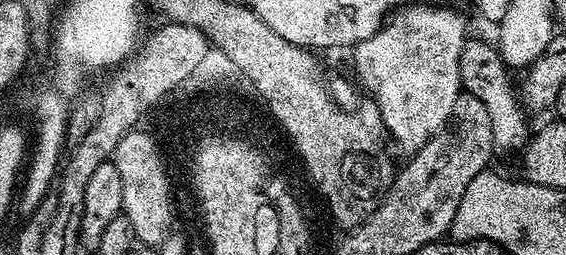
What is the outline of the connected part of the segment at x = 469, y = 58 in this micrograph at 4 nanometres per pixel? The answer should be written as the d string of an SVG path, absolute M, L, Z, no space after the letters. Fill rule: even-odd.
M468 40L459 55L459 84L466 92L479 100L486 120L491 123L492 139L501 150L522 150L529 140L527 125L523 122L524 106L517 96L517 89L511 86L512 74L508 66L504 65L499 56L498 48L494 44L486 45L483 41Z

